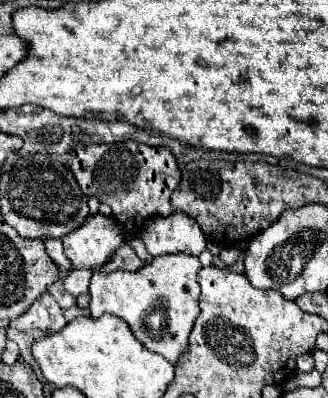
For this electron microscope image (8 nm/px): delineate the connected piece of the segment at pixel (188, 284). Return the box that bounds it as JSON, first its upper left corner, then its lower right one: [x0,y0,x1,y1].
[89,253,201,365]

